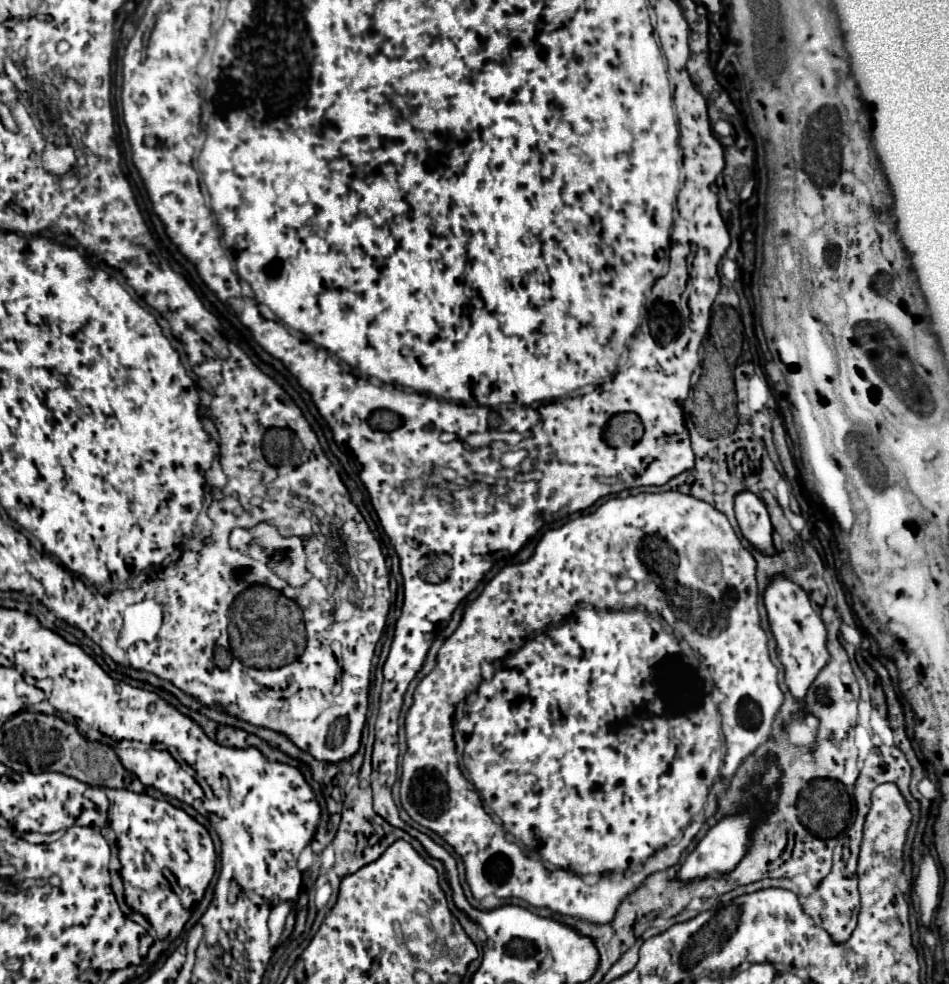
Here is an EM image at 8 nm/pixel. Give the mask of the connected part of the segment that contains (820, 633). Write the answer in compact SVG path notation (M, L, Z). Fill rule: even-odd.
M776 576L772 584L766 588L764 604L768 610L772 634L778 642L778 656L786 668L786 684L796 698L804 698L810 682L828 662L826 626L822 624L822 618L812 610L808 594L782 576Z

